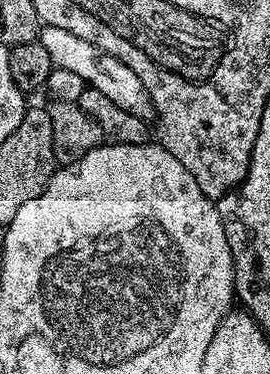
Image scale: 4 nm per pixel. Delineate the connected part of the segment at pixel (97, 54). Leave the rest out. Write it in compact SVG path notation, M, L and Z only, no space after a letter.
M52 24L40 27L37 43L45 46L54 67L78 74L86 87L101 90L101 94L105 94L105 98L112 100L116 106L121 106L121 110L140 118L152 115L151 99L145 86L141 86L141 78L137 78L137 74L133 74L133 70L129 70L121 58L113 58L113 54L105 54L105 50L93 46L91 42L77 38L77 34L69 34L69 30L61 30Z

